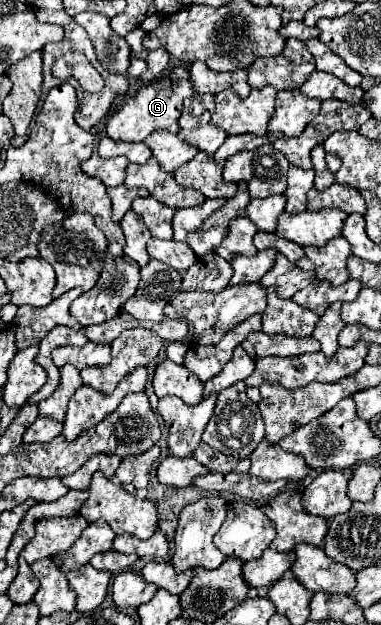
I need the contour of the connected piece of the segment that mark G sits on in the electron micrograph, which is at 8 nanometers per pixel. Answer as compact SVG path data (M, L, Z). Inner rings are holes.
M177 66L155 84L139 88L139 92L123 102L123 106L109 116L107 120L107 136L115 142L143 142L151 132L155 130L169 130L173 134L179 132L179 116L183 108L183 100L187 96L193 96L193 84L189 80L189 68Z

